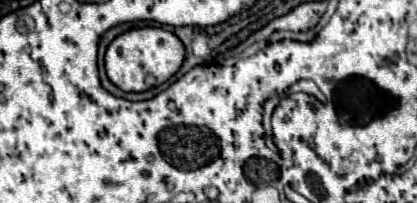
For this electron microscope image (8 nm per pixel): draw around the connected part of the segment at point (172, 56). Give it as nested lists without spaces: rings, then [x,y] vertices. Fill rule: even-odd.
[[[146,26],[146,28],[126,30],[120,36],[116,36],[106,50],[104,66],[106,66],[106,74],[108,74],[110,82],[116,84],[120,90],[144,92],[146,90],[146,84],[144,84],[146,74],[152,74],[158,80],[158,84],[162,84],[170,76],[176,74],[182,60],[184,60],[184,46],[172,32],[168,32],[164,28]]]

